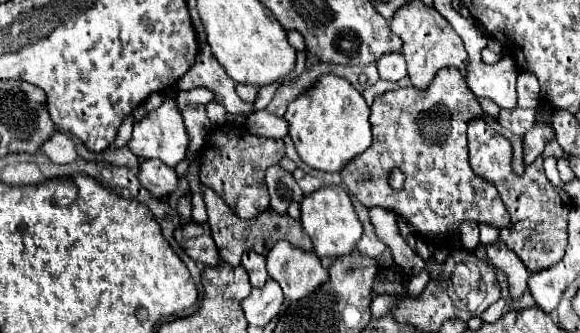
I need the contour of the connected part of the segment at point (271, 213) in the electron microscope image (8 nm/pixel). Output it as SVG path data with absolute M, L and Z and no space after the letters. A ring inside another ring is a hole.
M201 186L203 190L203 198L205 198L205 206L207 206L207 214L209 214L209 220L207 224L211 226L211 236L217 244L217 250L219 250L219 256L223 258L223 262L229 262L233 266L239 266L241 264L241 256L243 252L247 250L253 250L257 254L267 254L273 246L273 242L277 240L289 240L293 242L295 246L301 246L303 250L311 252L313 246L311 246L311 238L303 232L303 226L301 222L293 220L291 216L287 214L277 214L273 208L267 208L263 214L259 214L257 218L251 218L251 220L241 220L233 214L233 210L229 210L229 206L217 196L213 194L213 190L205 190L205 186Z

